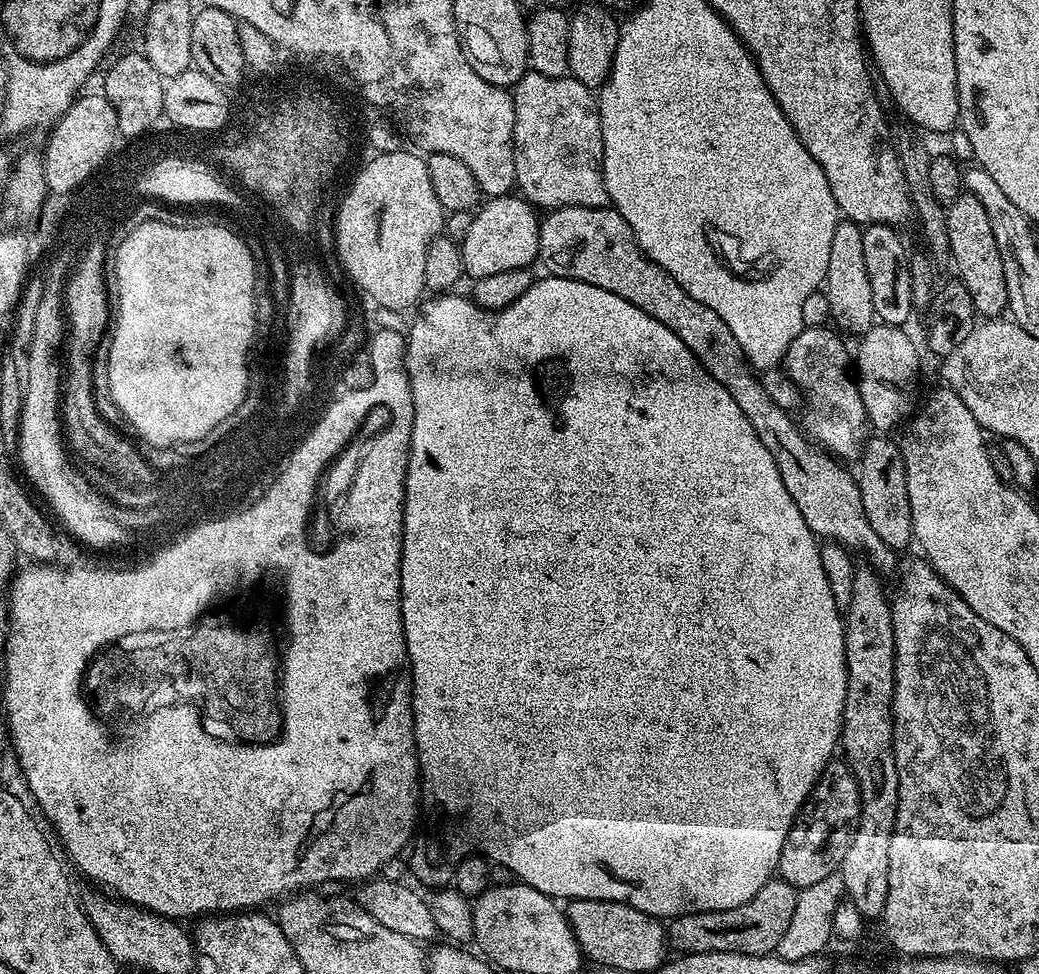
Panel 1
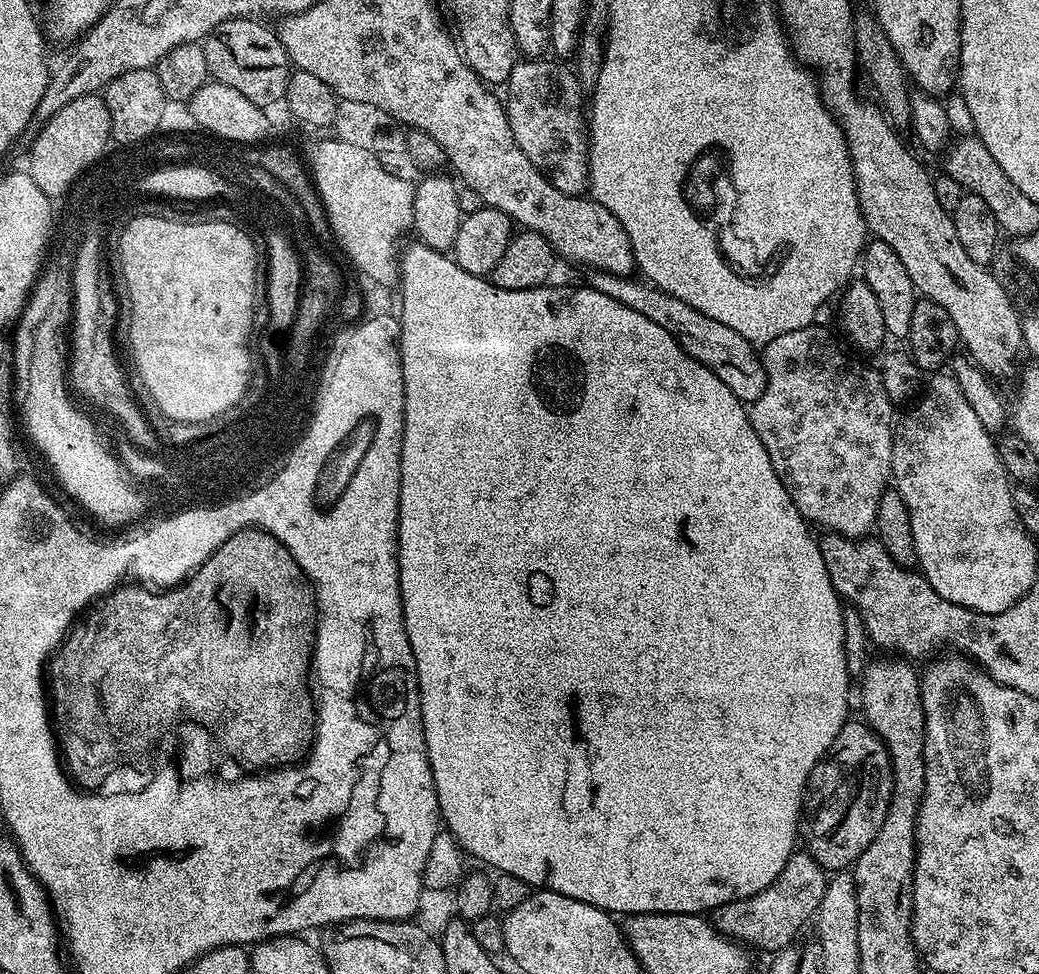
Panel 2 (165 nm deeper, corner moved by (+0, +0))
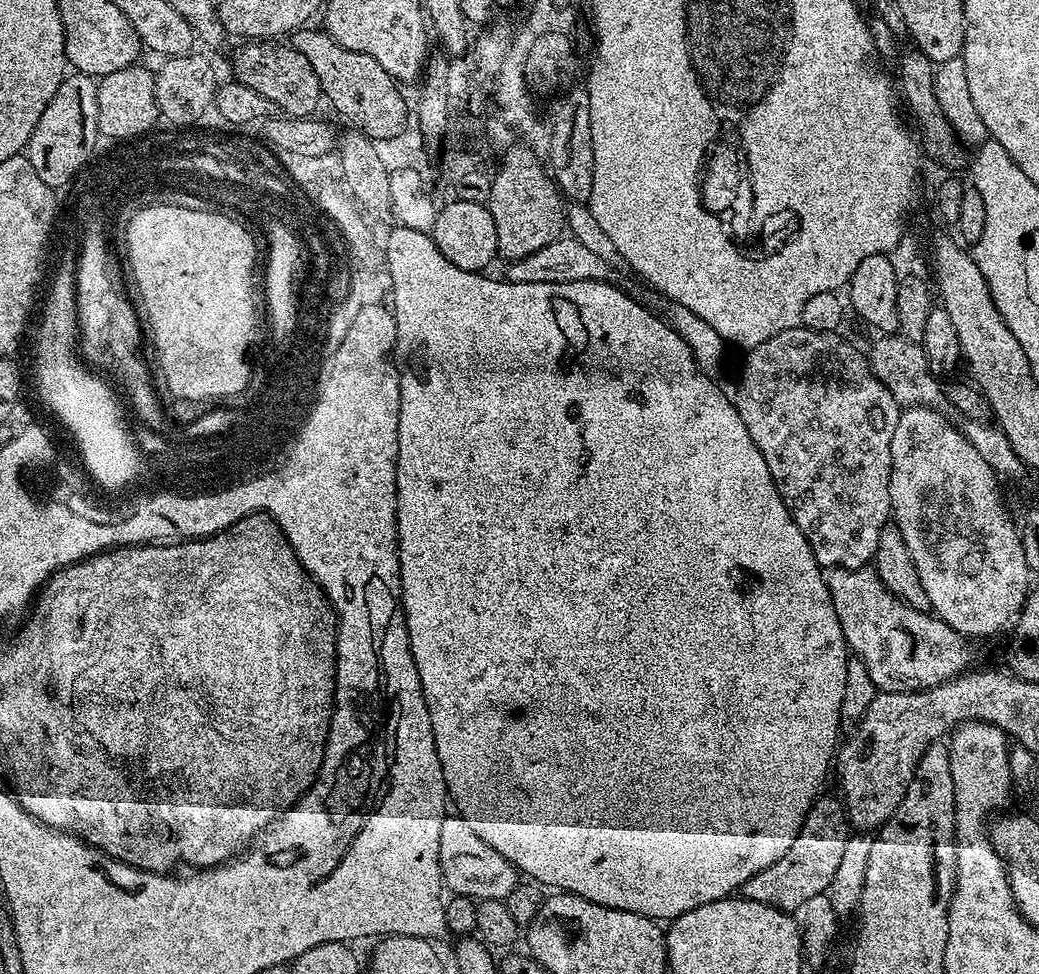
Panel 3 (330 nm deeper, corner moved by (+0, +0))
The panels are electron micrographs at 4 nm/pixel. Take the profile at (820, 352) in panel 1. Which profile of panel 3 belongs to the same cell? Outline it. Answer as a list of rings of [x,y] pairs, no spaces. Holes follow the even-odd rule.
[[[803,326],[782,330],[782,334],[774,334],[772,338],[766,338],[758,346],[747,349],[744,360],[744,369],[740,372],[740,384],[735,385],[735,392],[740,396],[740,408],[738,414],[742,422],[746,422],[746,430],[750,430],[750,438],[754,438],[754,446],[758,450],[764,448],[761,452],[762,458],[766,458],[766,466],[772,464],[770,478],[776,476],[773,480],[774,486],[780,484],[778,494],[782,502],[790,510],[794,522],[798,522],[798,530],[806,534],[806,542],[814,550],[814,558],[819,562],[820,567],[825,570],[834,568],[862,568],[871,565],[874,561],[874,567],[878,578],[882,578],[882,586],[890,590],[902,602],[906,602],[914,610],[926,612],[930,609],[930,598],[926,598],[926,590],[922,590],[922,578],[918,578],[918,566],[914,566],[914,558],[910,558],[910,550],[906,550],[906,538],[896,529],[895,523],[890,522],[892,515],[892,503],[890,502],[890,470],[892,469],[892,455],[890,454],[890,441],[894,438],[894,426],[898,426],[898,418],[902,407],[892,396],[890,390],[878,379],[872,372],[869,364],[869,357],[840,337],[836,332],[815,332]],[[883,532],[881,539],[880,552],[878,555],[872,553],[876,547],[877,533]]]

